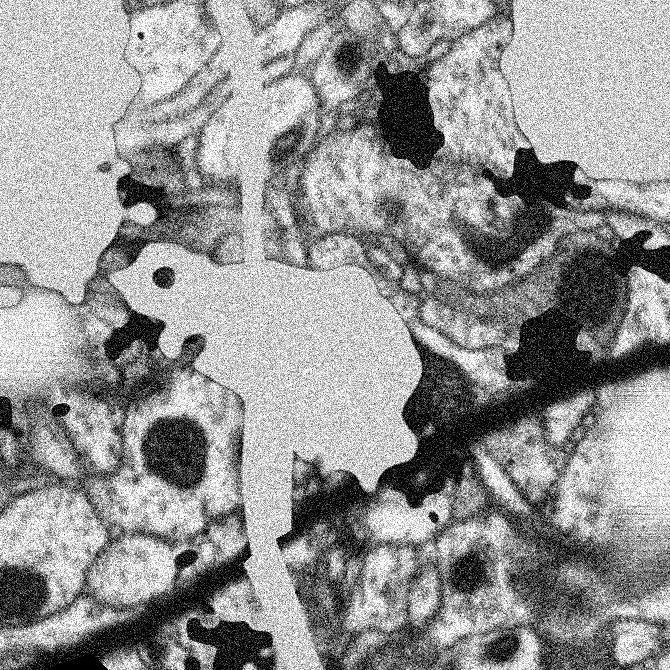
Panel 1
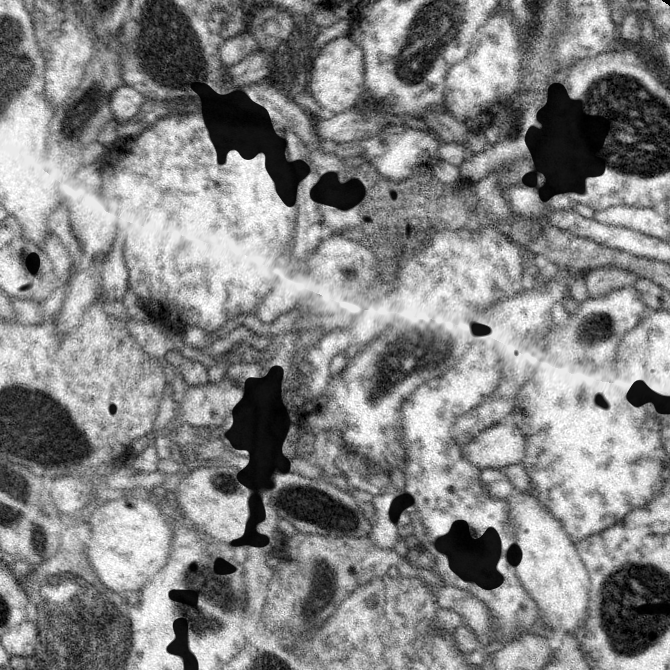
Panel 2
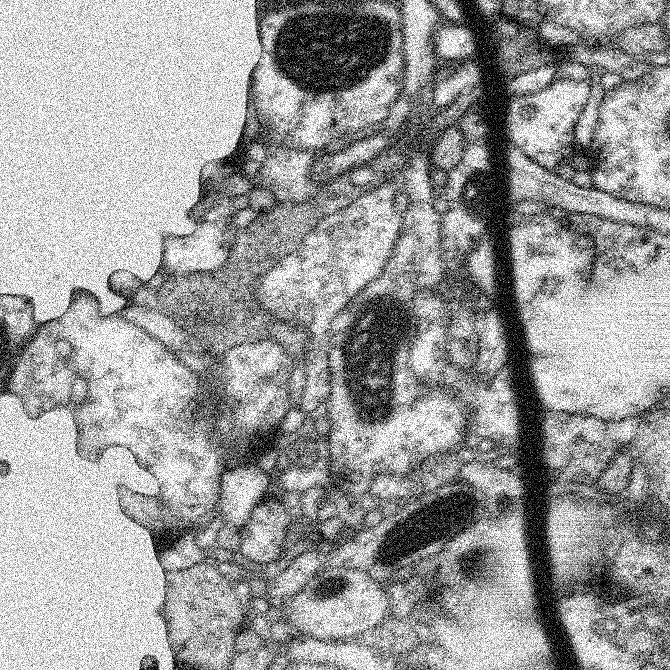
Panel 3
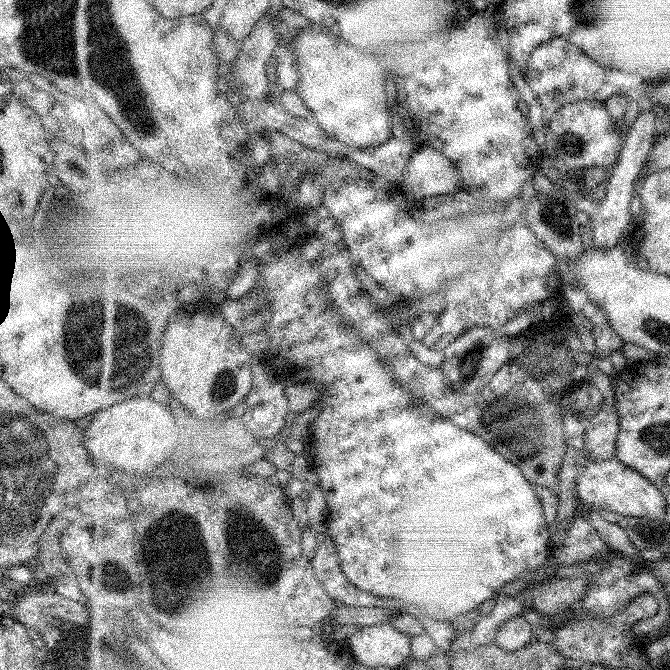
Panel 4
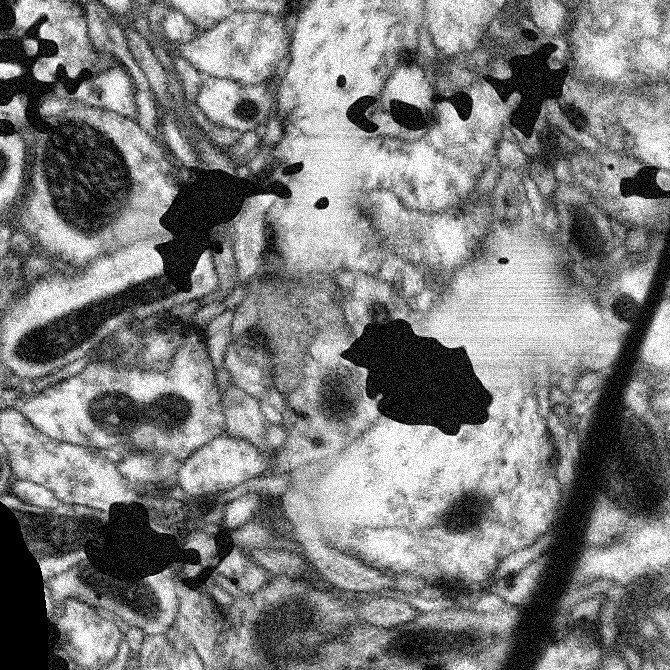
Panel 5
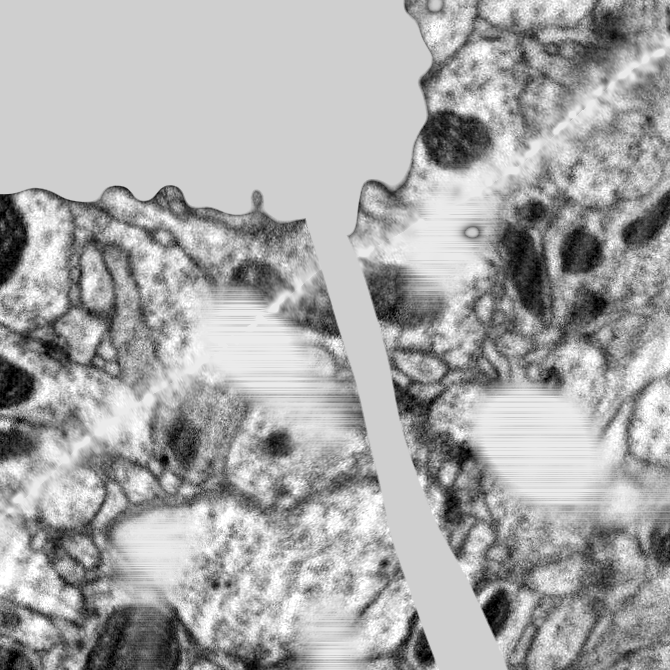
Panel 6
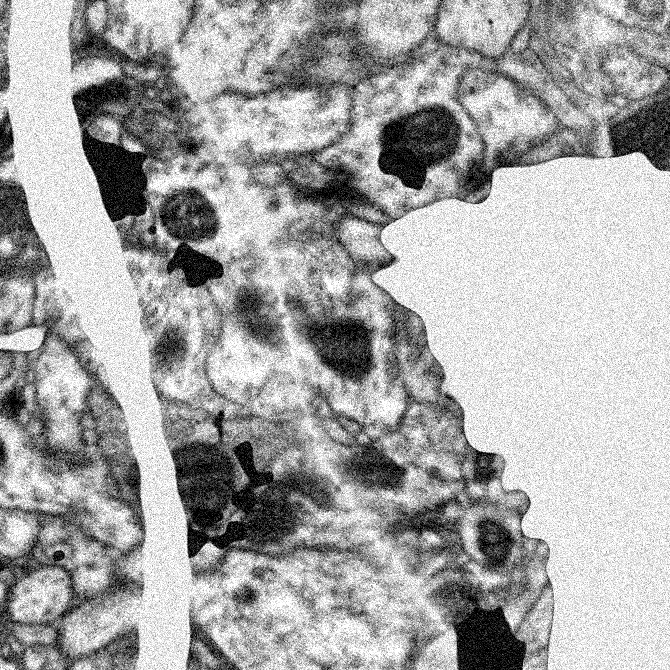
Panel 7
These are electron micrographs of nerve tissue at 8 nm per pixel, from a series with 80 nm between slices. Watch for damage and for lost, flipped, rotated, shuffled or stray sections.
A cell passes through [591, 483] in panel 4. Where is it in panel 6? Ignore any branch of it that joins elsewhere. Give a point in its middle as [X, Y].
[71, 497]

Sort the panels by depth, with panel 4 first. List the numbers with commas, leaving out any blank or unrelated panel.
4, 5, 2, 3, 6, 1, 7

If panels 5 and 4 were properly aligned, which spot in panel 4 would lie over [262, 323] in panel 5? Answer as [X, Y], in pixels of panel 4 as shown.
[571, 367]

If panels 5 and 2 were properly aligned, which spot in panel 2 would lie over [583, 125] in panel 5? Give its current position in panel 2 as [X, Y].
[395, 583]

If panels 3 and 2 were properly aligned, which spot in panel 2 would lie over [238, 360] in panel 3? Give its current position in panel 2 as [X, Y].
[322, 244]

